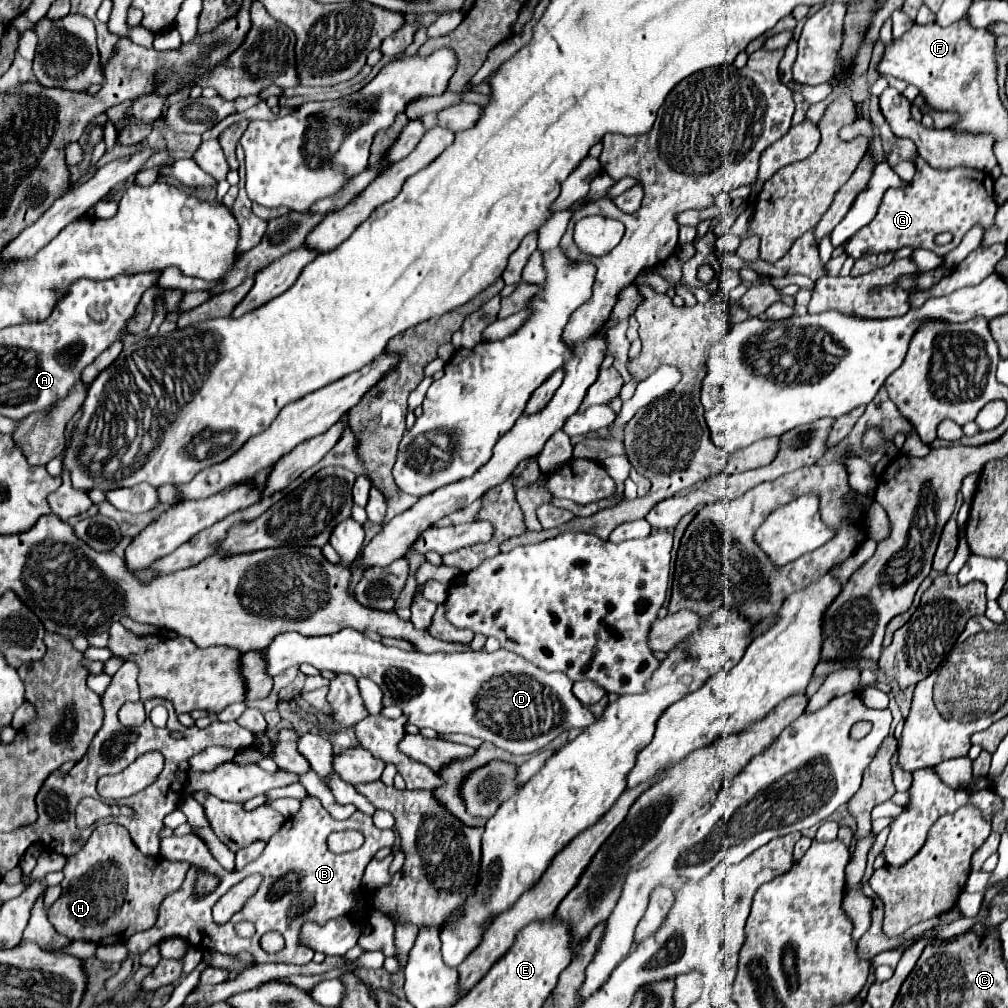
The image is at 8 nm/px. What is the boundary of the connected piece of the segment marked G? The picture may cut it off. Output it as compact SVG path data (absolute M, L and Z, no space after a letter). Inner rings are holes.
M913 158L915 176L905 188L889 188L883 196L881 208L871 224L861 228L855 236L843 242L843 250L851 258L861 258L865 254L881 254L895 252L903 246L911 248L927 248L939 256L945 256L953 250L965 232L975 226L991 226L993 216L997 212L997 204L993 198L993 178L989 172L975 168L951 168L951 170L935 170L923 158ZM941 232L951 232L953 240L947 246L937 246L935 236Z

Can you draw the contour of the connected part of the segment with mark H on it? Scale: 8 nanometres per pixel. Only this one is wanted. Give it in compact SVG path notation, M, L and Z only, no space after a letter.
M115 822L99 824L85 846L79 850L79 854L67 858L67 864L63 866L65 878L61 882L63 892L61 898L49 908L49 922L59 934L71 940L85 940L95 944L125 944L133 934L143 932L157 922L161 902L183 884L187 868L187 862L169 862L161 856L143 856L139 848L135 848L123 826Z

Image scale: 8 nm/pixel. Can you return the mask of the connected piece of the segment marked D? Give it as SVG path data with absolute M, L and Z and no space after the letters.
M345 628L337 634L329 636L299 636L295 632L277 636L267 646L267 674L277 676L289 666L311 664L317 670L331 672L347 672L357 678L371 678L383 690L383 706L397 704L409 716L409 724L419 728L433 728L441 734L469 734L481 740L493 742L495 746L519 756L519 754L535 754L545 748L553 738L557 738L563 730L571 728L587 728L595 722L595 716L573 696L573 682L563 672L545 672L535 668L521 656L509 650L497 652L455 652L455 654L421 654L421 652L403 652L399 648L383 646L379 642L369 640L365 634L355 632L353 628Z

